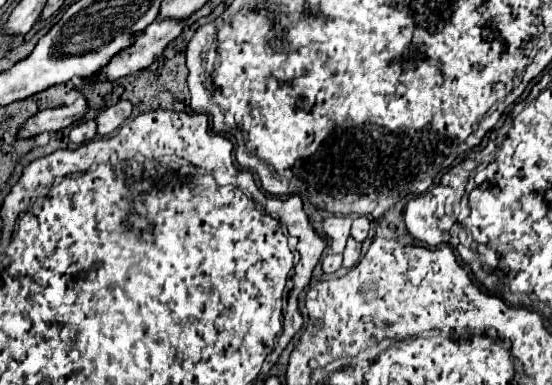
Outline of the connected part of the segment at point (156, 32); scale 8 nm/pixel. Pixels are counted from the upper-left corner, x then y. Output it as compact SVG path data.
M155 20L147 28L147 32L143 32L143 36L135 36L135 44L131 48L119 52L119 56L113 56L111 62L101 70L101 74L93 78L93 82L117 80L121 76L147 68L155 60L155 56L159 56L165 46L173 42L181 32L183 26L179 20Z

